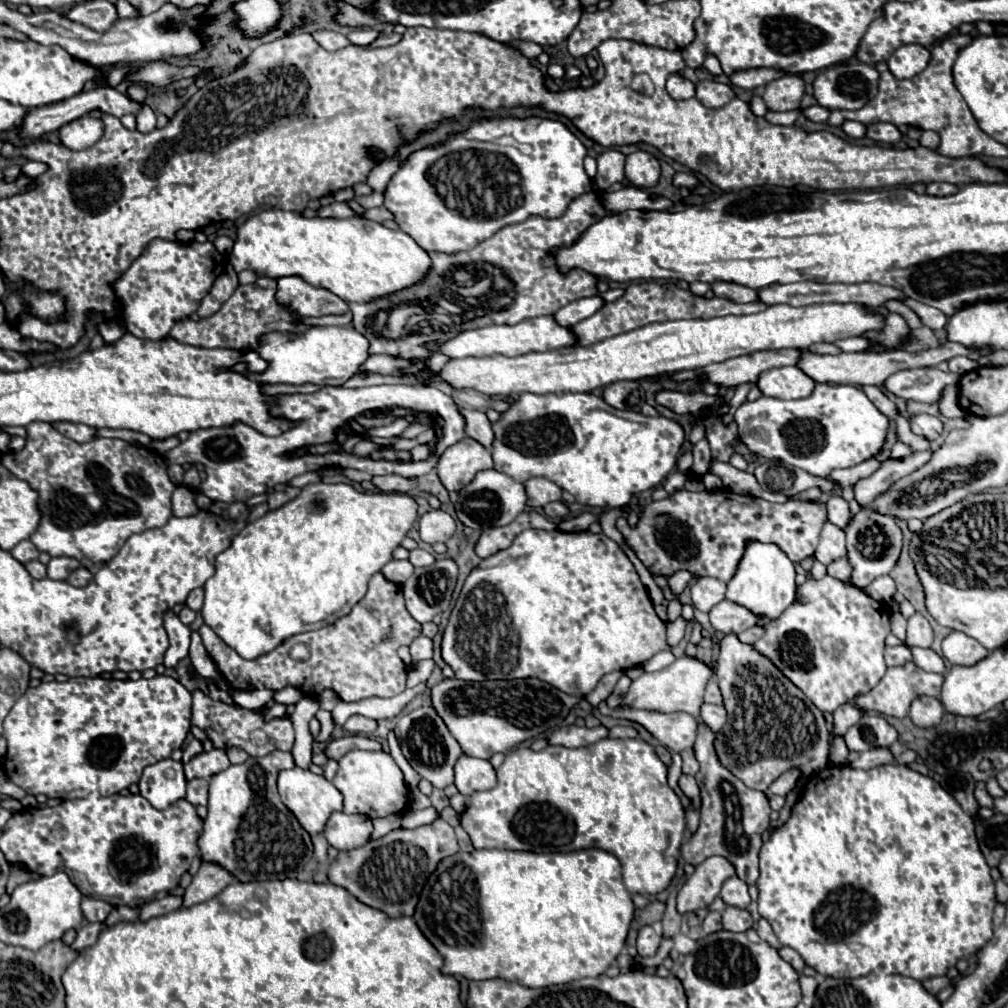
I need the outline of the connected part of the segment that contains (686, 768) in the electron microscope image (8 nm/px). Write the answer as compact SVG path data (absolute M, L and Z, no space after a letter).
M687 748L681 752L681 758L683 758L683 774L691 774L695 776L697 770L699 770L699 764L695 760L695 754L693 754L693 748Z

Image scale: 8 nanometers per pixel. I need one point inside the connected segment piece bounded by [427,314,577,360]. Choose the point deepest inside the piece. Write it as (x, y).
(543, 333)

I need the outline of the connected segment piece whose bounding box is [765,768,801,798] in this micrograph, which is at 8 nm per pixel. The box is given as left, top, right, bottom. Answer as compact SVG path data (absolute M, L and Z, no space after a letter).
M787 770L785 774L781 774L773 784L769 784L769 788L765 790L765 796L775 796L775 794L779 794L779 796L785 796L793 786L795 786L795 780L801 776L801 772L799 770Z

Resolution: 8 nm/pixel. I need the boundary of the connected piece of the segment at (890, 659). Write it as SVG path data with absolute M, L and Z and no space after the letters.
M899 644L899 646L893 646L893 648L885 648L887 666L901 666L901 664L911 662L911 660L913 660L911 650L905 644Z

